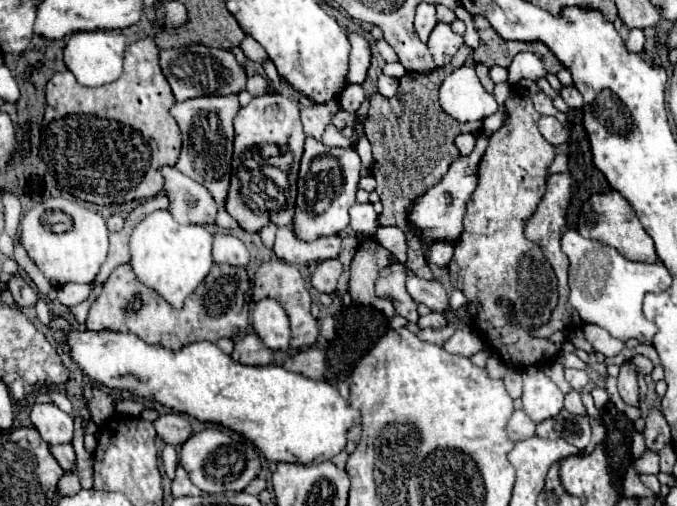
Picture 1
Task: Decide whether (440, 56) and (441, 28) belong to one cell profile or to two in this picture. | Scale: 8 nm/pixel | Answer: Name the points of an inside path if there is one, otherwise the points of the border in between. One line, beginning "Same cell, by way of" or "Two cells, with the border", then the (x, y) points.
Same cell, by way of (440, 43)

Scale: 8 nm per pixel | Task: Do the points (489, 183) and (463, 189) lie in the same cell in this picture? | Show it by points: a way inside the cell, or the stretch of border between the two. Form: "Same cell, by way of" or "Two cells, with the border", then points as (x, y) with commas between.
Two cells, with the border (454, 245), (460, 241), (465, 231), (465, 212), (474, 191), (476, 191), (476, 187), (478, 187), (478, 169), (488, 144), (488, 138)

